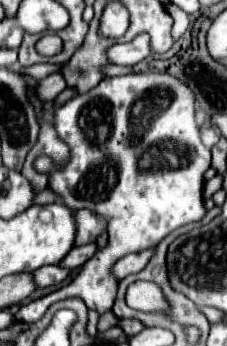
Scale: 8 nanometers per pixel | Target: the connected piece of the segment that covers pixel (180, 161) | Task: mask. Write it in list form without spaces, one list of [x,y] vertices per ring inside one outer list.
[[[129,74],[105,78],[89,94],[75,96],[55,110],[53,126],[57,136],[69,146],[69,162],[53,166],[49,172],[49,188],[61,196],[65,206],[87,208],[107,222],[109,242],[97,250],[95,256],[83,264],[79,274],[57,292],[41,296],[17,312],[17,320],[35,322],[43,318],[47,308],[59,300],[79,296],[87,308],[97,310],[99,316],[111,310],[117,294],[117,278],[113,264],[129,252],[145,250],[159,244],[173,230],[199,222],[205,216],[203,204],[203,174],[211,166],[211,151],[203,146],[199,126],[195,124],[195,96],[177,78],[169,74]]]

